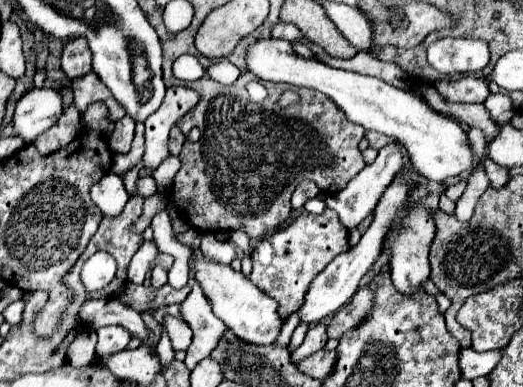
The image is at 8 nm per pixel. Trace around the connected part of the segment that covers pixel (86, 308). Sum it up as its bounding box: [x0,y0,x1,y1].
[78,299,148,341]

